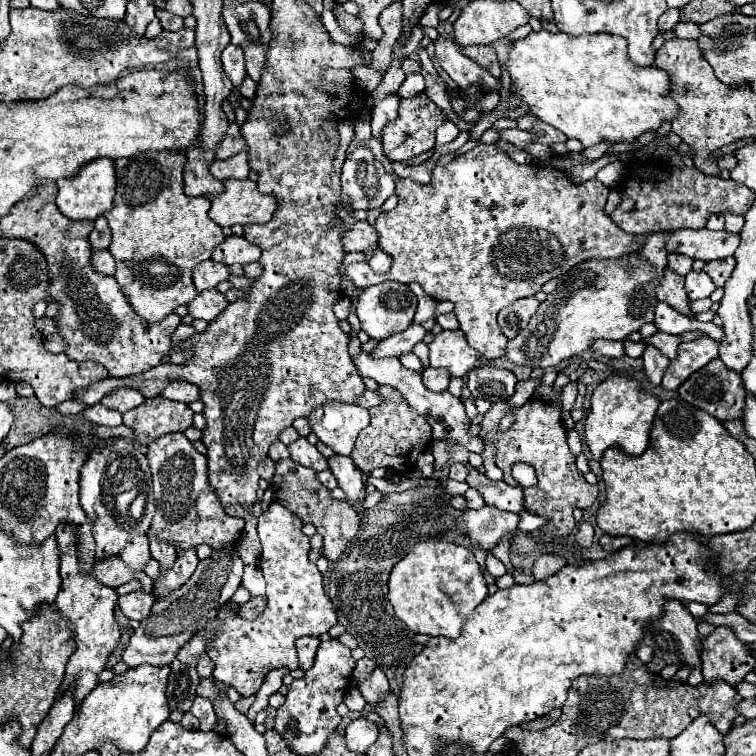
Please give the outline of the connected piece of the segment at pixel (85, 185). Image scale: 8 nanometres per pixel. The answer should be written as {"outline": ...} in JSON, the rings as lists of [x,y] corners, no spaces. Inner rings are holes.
{"outline":[[[100,157],[94,159],[90,163],[86,163],[84,167],[78,169],[78,173],[74,177],[68,179],[58,179],[58,197],[56,197],[56,205],[58,209],[70,217],[70,219],[98,219],[102,213],[110,211],[110,207],[114,205],[114,193],[116,193],[116,173],[114,173],[114,161],[108,157]]]}

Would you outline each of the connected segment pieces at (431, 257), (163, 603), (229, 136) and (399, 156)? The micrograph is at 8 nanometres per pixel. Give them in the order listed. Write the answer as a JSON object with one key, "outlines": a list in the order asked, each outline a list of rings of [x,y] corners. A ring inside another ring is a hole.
{"outlines":[[[[478,143],[474,149],[458,155],[448,165],[436,165],[428,185],[414,183],[412,179],[396,183],[396,209],[380,213],[376,219],[378,245],[392,257],[390,279],[420,283],[432,299],[452,301],[468,345],[488,359],[498,359],[504,355],[508,343],[496,323],[500,309],[522,297],[532,297],[546,281],[564,275],[568,269],[586,259],[616,259],[644,247],[648,233],[630,235],[604,215],[608,193],[610,189],[598,179],[576,185],[562,171],[518,165],[500,147]]],[[[236,545],[212,549],[212,555],[198,563],[194,575],[176,591],[166,597],[156,597],[150,615],[140,621],[140,627],[130,637],[128,647],[122,653],[122,661],[128,667],[138,665],[170,665],[178,651],[216,617],[218,607],[226,605],[240,587],[244,563]]],[[[234,121],[234,123],[230,123],[224,139],[218,143],[214,153],[216,153],[216,159],[226,159],[226,157],[232,157],[240,151],[246,151],[246,143],[240,137],[240,125]]],[[[426,93],[410,97],[410,99],[400,99],[398,117],[382,129],[384,155],[390,161],[406,161],[406,159],[418,157],[420,153],[426,153],[426,151],[434,149],[434,145],[436,145],[436,129],[442,123],[444,123],[444,117],[440,115],[440,109],[426,97]]]]}

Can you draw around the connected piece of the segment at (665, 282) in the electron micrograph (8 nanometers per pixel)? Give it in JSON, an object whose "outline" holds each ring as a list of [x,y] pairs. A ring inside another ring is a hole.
{"outline":[[[670,269],[664,271],[664,279],[658,285],[656,295],[660,301],[668,303],[670,307],[680,311],[682,315],[690,315],[690,301],[688,301],[688,295],[684,291],[684,277],[670,273]]]}

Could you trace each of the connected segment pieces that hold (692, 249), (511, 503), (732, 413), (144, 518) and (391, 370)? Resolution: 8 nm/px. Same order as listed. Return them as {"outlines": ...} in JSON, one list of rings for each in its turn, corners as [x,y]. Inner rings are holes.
{"outlines":[[[[676,229],[666,239],[666,251],[680,253],[690,259],[714,261],[734,255],[738,243],[740,243],[740,235],[730,231]]],[[[468,467],[466,483],[482,493],[482,497],[486,499],[486,505],[498,507],[502,511],[512,511],[512,513],[526,511],[522,487],[510,487],[504,481],[492,481],[486,475],[478,473],[474,467]]],[[[720,359],[710,361],[706,367],[702,367],[702,371],[696,371],[694,375],[690,375],[690,379],[678,389],[678,393],[684,401],[692,403],[694,407],[704,409],[706,413],[714,415],[718,421],[730,421],[730,419],[744,417],[746,389],[744,389],[742,377],[740,377],[740,373],[728,369]]],[[[116,439],[110,447],[92,449],[80,471],[80,505],[96,539],[96,559],[120,555],[136,535],[144,535],[154,515],[154,497],[150,487],[150,467],[130,439]]],[[[360,351],[356,357],[354,357],[354,365],[358,367],[358,373],[362,377],[372,377],[374,381],[378,381],[380,385],[390,385],[394,389],[398,389],[404,399],[408,401],[408,405],[412,409],[416,409],[420,415],[426,417],[426,421],[432,425],[434,433],[432,437],[434,439],[446,439],[446,437],[452,437],[456,439],[458,443],[462,443],[468,451],[474,451],[474,453],[482,453],[484,451],[484,443],[480,437],[470,437],[468,435],[468,419],[466,419],[466,413],[464,413],[464,405],[458,397],[452,397],[448,391],[444,393],[432,393],[432,391],[426,391],[426,387],[422,385],[422,375],[418,371],[410,371],[406,367],[402,367],[402,363],[398,361],[398,357],[384,357],[384,359],[378,359],[378,357],[372,357],[372,353],[366,353],[366,351]]]]}

